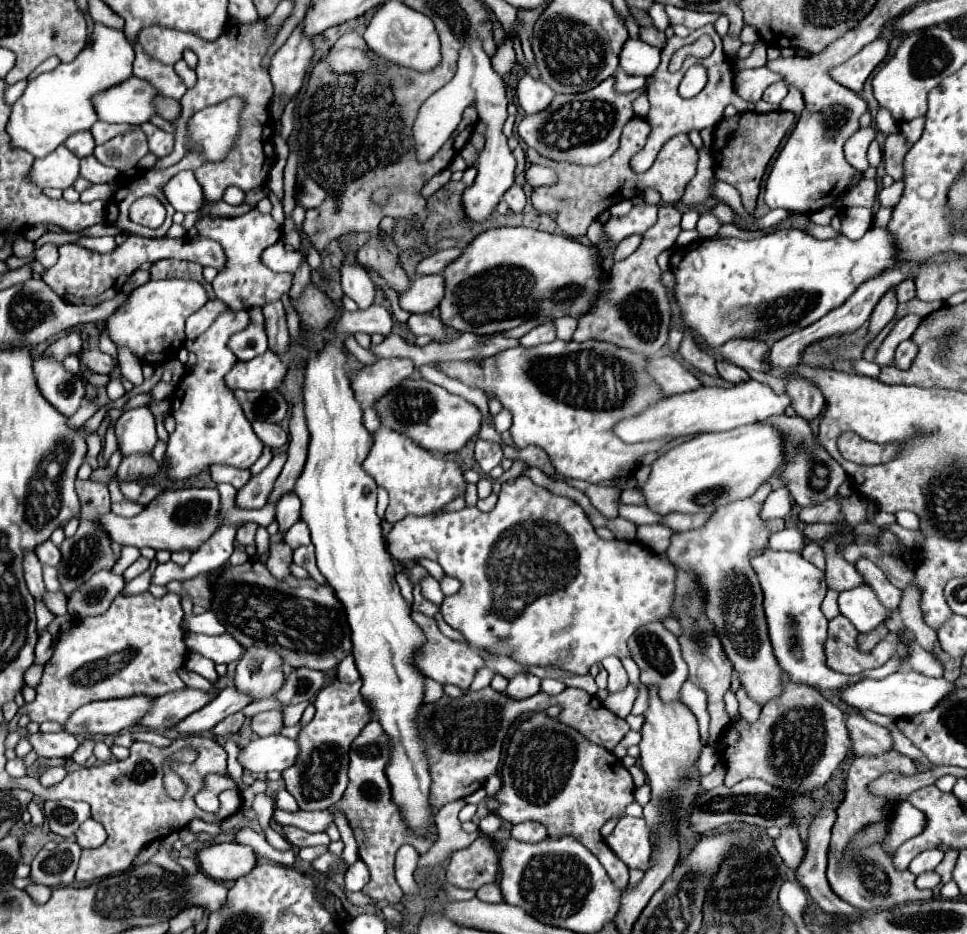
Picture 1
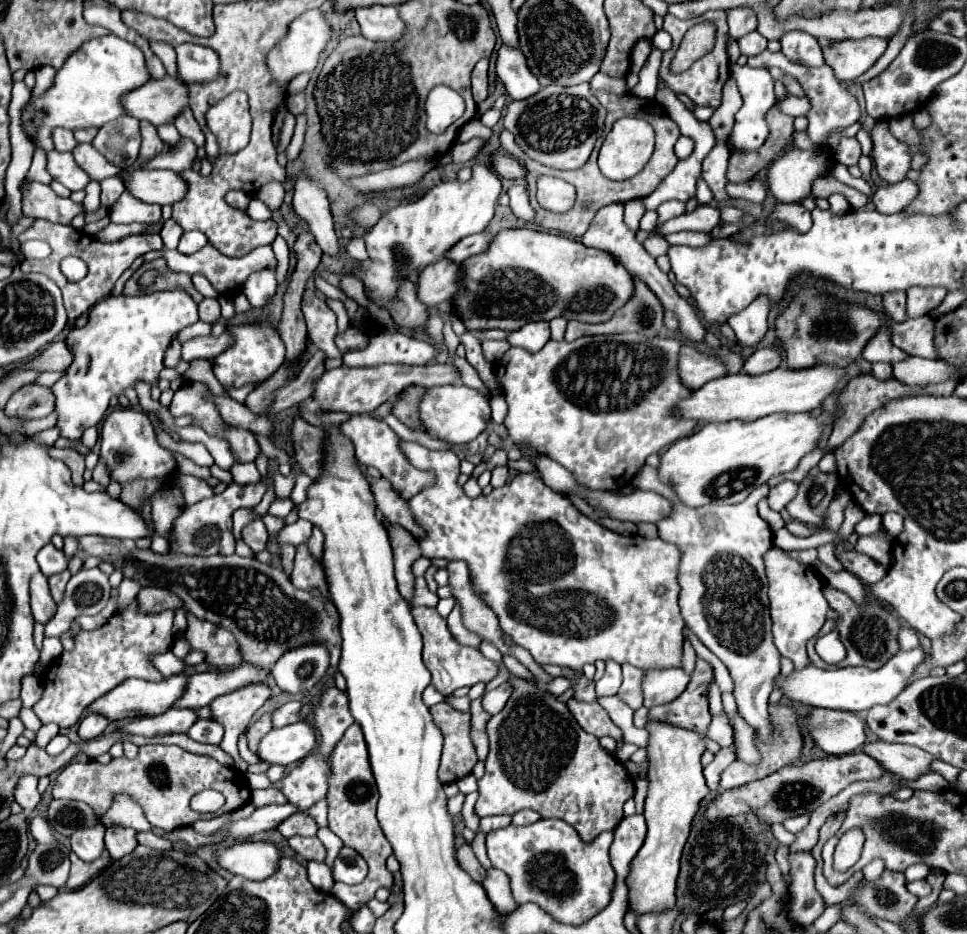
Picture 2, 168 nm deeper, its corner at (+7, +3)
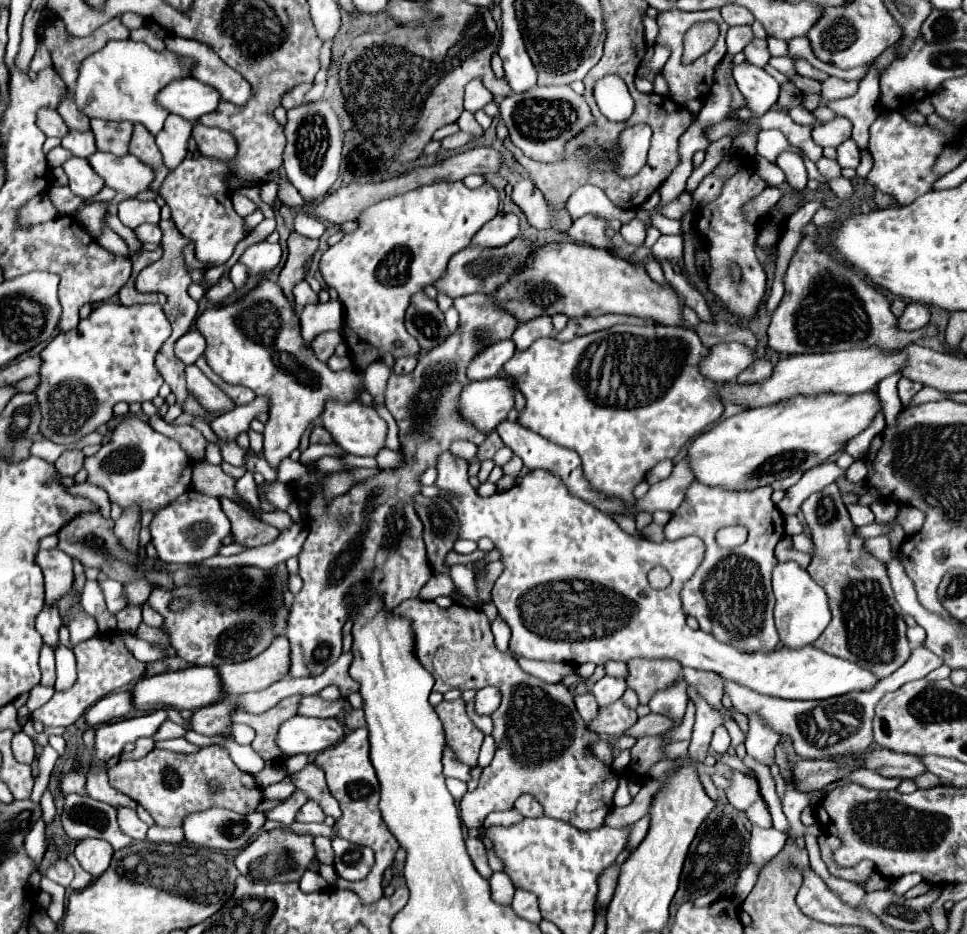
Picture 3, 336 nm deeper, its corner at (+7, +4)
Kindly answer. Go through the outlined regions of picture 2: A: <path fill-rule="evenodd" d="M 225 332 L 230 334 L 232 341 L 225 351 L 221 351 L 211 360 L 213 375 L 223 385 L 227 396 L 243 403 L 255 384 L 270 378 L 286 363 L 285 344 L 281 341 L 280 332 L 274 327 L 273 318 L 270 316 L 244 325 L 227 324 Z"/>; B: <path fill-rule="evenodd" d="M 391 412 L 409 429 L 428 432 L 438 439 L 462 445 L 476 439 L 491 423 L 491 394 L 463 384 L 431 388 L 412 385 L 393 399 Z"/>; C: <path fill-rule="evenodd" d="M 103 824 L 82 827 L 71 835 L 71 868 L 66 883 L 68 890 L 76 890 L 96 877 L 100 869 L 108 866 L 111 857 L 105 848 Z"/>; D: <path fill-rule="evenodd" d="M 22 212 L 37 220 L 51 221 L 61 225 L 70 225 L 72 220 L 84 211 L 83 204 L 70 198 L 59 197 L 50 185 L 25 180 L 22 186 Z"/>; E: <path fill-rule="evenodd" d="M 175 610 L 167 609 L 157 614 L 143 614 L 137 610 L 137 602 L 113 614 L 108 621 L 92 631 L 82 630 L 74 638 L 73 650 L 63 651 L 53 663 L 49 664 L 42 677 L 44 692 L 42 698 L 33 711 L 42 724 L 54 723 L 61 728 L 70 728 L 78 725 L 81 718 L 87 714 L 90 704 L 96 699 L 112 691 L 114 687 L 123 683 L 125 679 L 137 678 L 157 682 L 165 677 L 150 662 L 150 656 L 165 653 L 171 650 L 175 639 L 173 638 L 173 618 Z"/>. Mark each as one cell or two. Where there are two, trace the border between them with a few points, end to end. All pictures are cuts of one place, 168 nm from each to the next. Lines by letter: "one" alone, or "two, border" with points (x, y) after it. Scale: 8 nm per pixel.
A: two, border (254, 384), (246, 383), (237, 387), (224, 387)
B: two, border (427, 388), (418, 406), (418, 416), (425, 431)
C: two, border (105, 849), (98, 858), (90, 862), (85, 862), (72, 853)
D: one
E: one

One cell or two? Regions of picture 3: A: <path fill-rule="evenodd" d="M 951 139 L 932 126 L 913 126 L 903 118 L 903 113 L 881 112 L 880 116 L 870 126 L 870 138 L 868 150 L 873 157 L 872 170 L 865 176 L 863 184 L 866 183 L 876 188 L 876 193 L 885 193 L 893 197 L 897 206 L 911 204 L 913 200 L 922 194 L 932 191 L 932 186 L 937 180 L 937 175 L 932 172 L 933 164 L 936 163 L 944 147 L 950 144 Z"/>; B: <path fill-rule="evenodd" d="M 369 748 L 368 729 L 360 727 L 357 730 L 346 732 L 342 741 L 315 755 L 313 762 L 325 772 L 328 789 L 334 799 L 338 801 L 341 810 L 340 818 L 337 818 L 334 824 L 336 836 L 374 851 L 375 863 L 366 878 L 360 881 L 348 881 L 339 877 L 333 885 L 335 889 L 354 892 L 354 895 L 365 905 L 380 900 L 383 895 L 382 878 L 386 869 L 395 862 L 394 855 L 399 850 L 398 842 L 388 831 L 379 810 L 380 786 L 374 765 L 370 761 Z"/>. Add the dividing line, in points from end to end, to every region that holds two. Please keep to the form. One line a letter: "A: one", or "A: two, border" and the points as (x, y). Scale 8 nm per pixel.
A: one
B: one

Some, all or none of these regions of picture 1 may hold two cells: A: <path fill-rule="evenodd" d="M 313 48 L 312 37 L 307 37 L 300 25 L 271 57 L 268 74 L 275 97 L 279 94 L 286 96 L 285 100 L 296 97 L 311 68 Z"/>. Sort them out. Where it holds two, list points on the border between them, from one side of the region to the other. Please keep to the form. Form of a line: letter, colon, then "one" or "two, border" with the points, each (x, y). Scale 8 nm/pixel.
A: one

